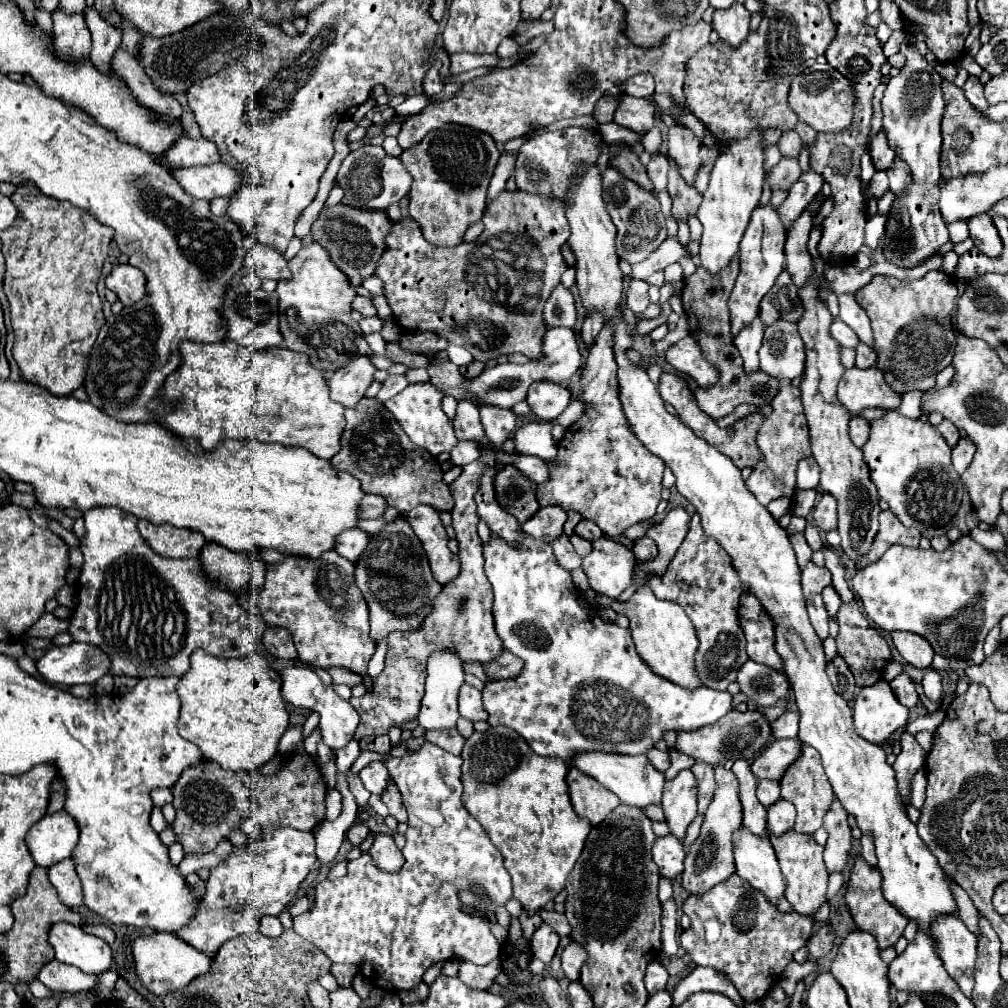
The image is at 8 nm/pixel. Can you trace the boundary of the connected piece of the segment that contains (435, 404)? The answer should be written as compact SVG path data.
M416 383L416 385L408 385L404 391L394 395L392 399L384 401L384 407L400 423L400 427L404 429L404 433L410 437L410 441L414 445L424 447L428 453L432 453L436 457L442 451L450 451L458 443L454 429L452 429L446 413L442 411L442 399L444 399L442 391L436 389L432 383Z

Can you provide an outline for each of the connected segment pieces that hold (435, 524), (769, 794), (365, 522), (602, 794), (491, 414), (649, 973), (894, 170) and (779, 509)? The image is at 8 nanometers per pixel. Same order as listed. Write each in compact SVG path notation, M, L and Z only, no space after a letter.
M414 507L406 513L404 519L410 523L416 537L422 541L434 579L440 585L446 585L456 579L456 575L460 573L460 559L448 549L449 538L446 537L438 511L432 507Z
M764 779L764 781L758 785L756 797L760 799L760 805L764 805L764 807L770 807L772 803L776 803L776 801L780 799L780 785L778 785L778 781Z
M360 519L360 527L358 529L366 531L366 533L374 533L374 531L380 531L384 525L386 525L384 519Z
M570 767L566 781L568 781L570 799L572 799L576 815L582 819L588 819L592 827L602 823L606 815L614 811L616 805L620 805L620 799L612 791L596 783L596 779L582 775L574 767Z
M486 405L486 407L480 407L480 417L486 429L486 435L496 445L504 443L510 437L510 433L516 429L516 415L510 409Z
M652 961L646 967L646 975L644 975L644 985L646 985L648 993L654 995L656 991L664 991L666 981L668 981L668 971L662 967L660 961Z
M898 157L892 161L892 165L886 169L886 173L888 173L888 179L890 179L890 191L894 195L904 193L904 189L912 183L908 165L902 159L898 159Z
M780 497L780 499L772 501L772 503L770 503L766 509L770 511L770 515L772 515L774 519L780 519L782 515L790 513L790 509L792 509L792 501L790 501L790 499L784 499L784 497Z

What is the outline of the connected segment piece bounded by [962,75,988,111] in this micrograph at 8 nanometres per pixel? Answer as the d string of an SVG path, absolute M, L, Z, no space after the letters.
M968 77L966 79L966 83L964 83L964 95L966 95L966 99L978 109L978 111L984 111L986 107L988 107L988 103L986 103L986 99L984 99L984 87L982 87L982 83L978 81L978 77Z

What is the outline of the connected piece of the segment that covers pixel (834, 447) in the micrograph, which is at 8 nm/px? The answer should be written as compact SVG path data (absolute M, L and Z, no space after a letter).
M812 275L810 283L798 291L804 303L804 315L798 321L798 333L806 343L806 377L800 385L800 391L810 429L812 455L820 465L820 487L838 501L838 533L842 537L840 551L856 563L860 557L868 555L870 545L878 533L880 507L862 449L852 445L848 439L850 411L836 397L836 385L844 373L844 367L840 363L840 345L830 337L830 325L834 317L830 315L828 307L818 301L818 289L820 281Z

